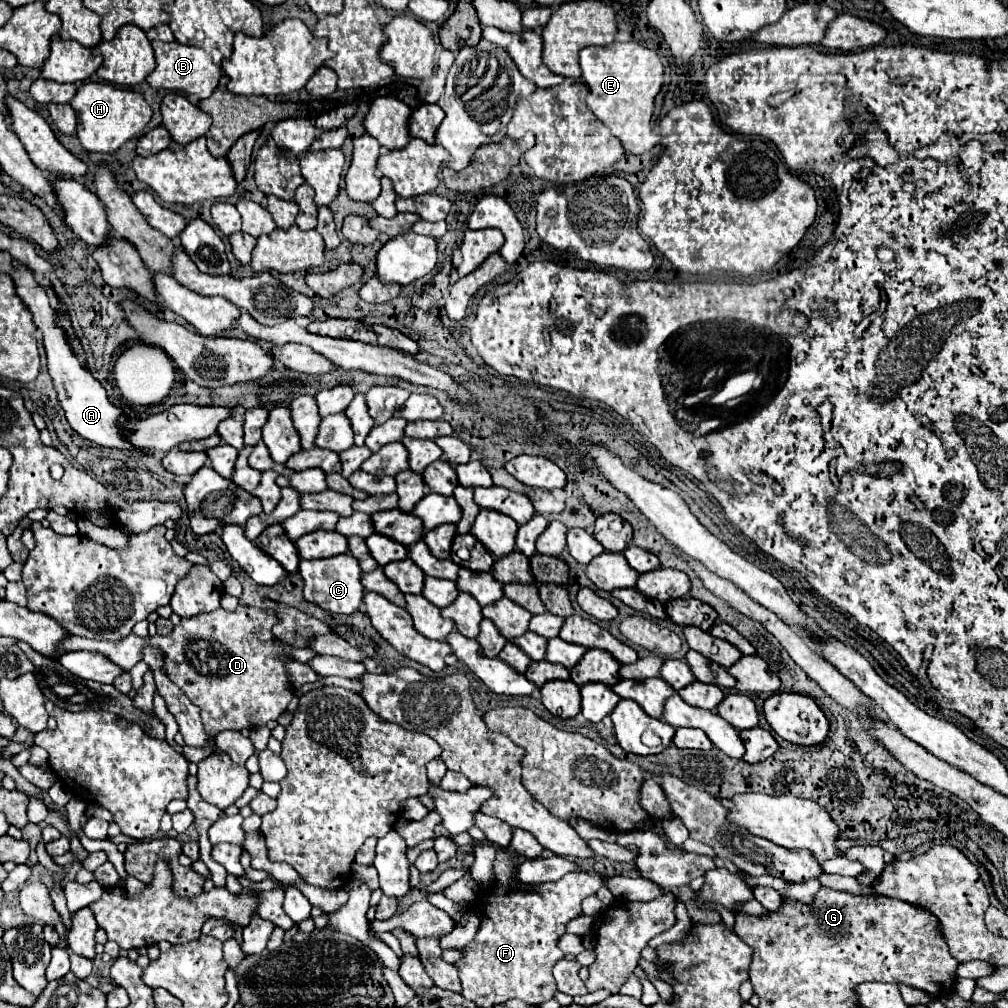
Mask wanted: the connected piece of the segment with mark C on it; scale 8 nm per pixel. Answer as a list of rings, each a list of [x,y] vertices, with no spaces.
[[[350,554],[332,556],[326,560],[300,560],[300,576],[304,580],[304,598],[334,614],[352,614],[358,610],[364,598],[364,586],[360,586],[360,566]]]

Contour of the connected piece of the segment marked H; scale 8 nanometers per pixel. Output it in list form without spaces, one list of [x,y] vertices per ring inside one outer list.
[[[84,82],[76,96],[70,100],[80,124],[78,140],[88,152],[114,152],[130,138],[142,134],[152,118],[152,108],[142,98],[142,94],[118,88],[106,82]]]

